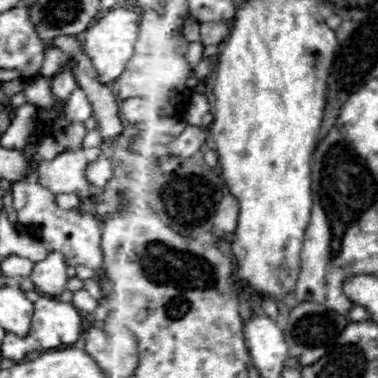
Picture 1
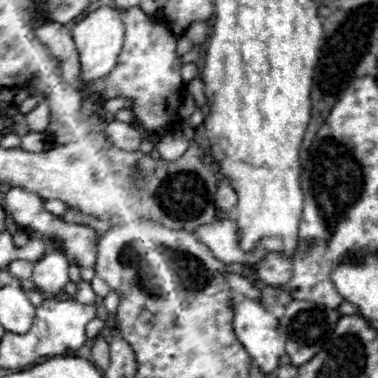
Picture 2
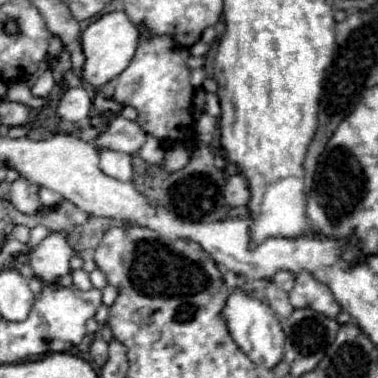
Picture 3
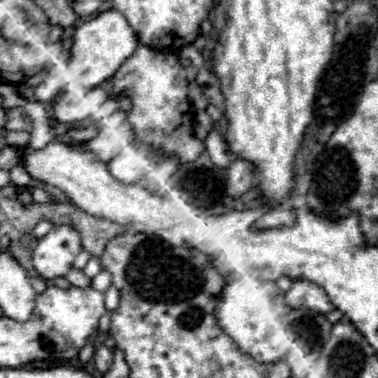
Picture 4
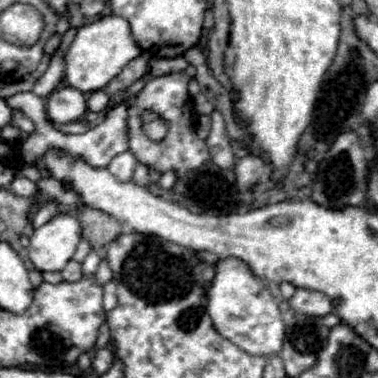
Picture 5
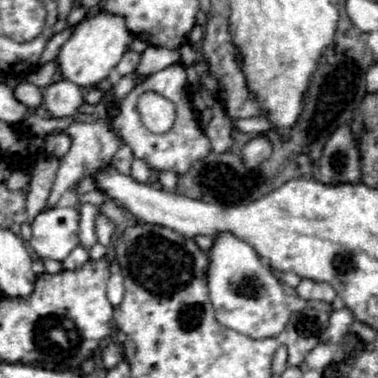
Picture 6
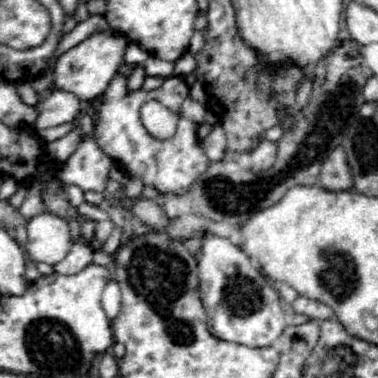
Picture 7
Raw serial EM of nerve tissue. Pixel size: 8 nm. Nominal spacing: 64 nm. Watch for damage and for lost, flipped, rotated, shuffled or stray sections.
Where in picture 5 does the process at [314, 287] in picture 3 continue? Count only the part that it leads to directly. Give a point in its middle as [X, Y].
[306, 302]

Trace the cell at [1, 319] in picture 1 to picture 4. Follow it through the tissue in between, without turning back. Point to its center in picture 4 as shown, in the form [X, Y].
[9, 281]

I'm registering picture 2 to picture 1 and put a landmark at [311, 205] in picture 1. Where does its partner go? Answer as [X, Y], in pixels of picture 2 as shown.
[303, 201]

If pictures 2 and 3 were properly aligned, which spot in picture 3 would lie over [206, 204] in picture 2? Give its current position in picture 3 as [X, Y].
[213, 209]

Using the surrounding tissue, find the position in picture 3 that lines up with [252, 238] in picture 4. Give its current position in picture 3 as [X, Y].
[255, 241]

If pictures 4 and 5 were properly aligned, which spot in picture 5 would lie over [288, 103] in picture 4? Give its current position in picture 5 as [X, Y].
[291, 106]

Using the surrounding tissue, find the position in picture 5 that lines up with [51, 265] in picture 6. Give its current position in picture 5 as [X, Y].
[47, 272]

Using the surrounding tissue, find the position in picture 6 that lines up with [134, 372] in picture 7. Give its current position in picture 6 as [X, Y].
[140, 363]

